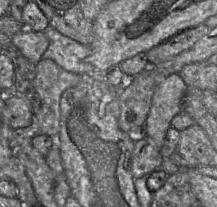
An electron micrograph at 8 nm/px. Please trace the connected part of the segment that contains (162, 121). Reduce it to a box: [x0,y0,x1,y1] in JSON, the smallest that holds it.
[145,73,187,149]

